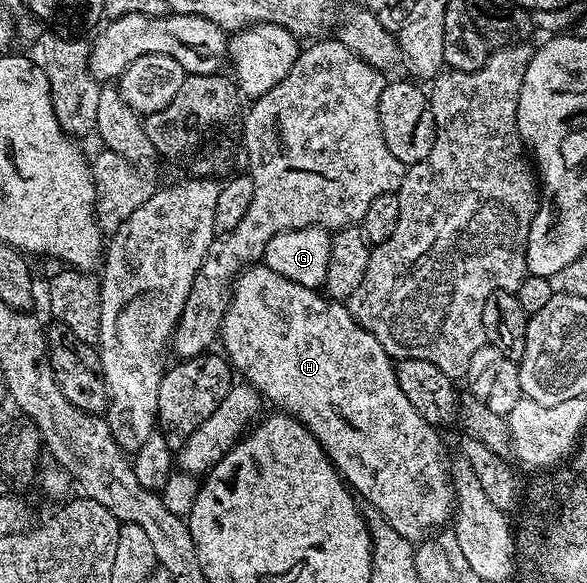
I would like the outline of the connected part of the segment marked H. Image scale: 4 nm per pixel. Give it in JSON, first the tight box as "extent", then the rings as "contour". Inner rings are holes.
{"extent":[219,265,455,541],"contour":[[[254,265],[245,268],[231,284],[229,304],[221,322],[219,343],[220,346],[225,346],[223,354],[229,360],[230,367],[244,382],[248,383],[250,387],[256,388],[268,402],[270,399],[275,406],[282,407],[280,410],[284,414],[293,416],[317,438],[319,445],[329,454],[329,460],[337,466],[337,472],[341,478],[362,500],[366,499],[364,502],[368,506],[375,508],[385,518],[387,525],[391,525],[391,529],[395,529],[395,533],[399,533],[399,537],[410,541],[420,541],[434,534],[438,529],[444,528],[450,522],[455,511],[453,480],[450,468],[448,466],[445,468],[445,455],[441,452],[441,439],[437,436],[440,435],[438,428],[432,427],[430,423],[423,421],[423,417],[419,417],[419,413],[415,413],[411,401],[407,401],[403,389],[399,389],[399,381],[395,377],[394,360],[390,359],[388,353],[383,349],[383,345],[379,345],[379,341],[375,341],[375,337],[371,333],[367,333],[367,329],[363,329],[363,325],[359,325],[355,321],[348,306],[344,302],[334,301],[324,294],[321,294],[322,296],[317,294],[321,293],[318,293],[314,288],[295,285],[295,281],[287,281],[287,277],[279,277],[279,273],[275,273],[275,269],[270,267]]]}

